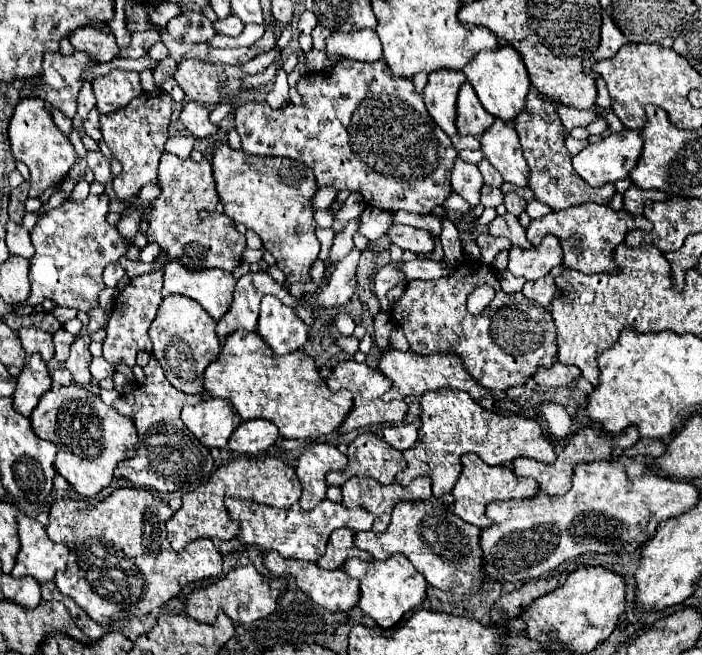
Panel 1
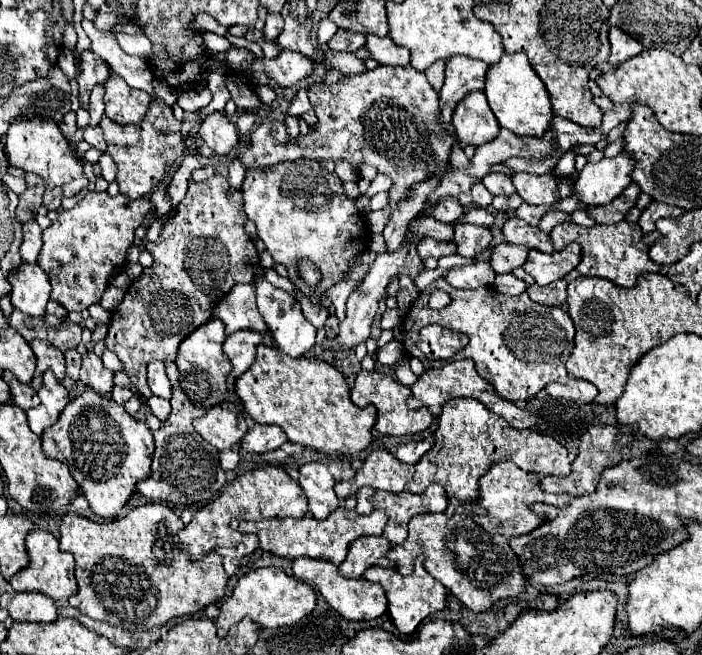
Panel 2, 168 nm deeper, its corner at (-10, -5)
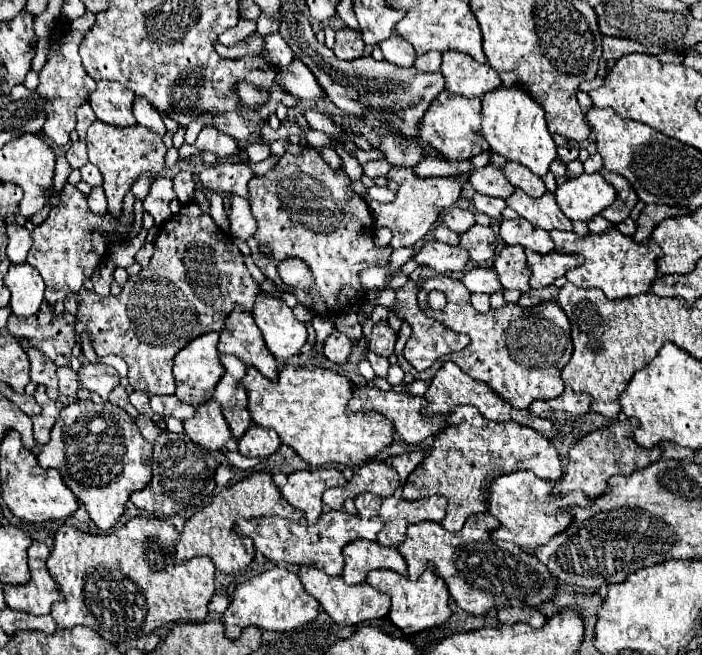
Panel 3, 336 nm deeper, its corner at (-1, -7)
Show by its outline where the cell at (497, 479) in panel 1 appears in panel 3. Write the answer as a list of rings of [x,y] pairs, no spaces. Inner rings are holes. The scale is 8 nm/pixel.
[[[511,472],[511,474],[501,474],[491,480],[489,486],[489,508],[487,514],[495,516],[499,520],[499,528],[491,530],[489,534],[495,540],[507,540],[523,550],[533,550],[541,544],[547,544],[555,534],[563,532],[569,522],[571,514],[561,512],[561,506],[553,500],[551,494],[551,482],[537,478],[533,472]]]

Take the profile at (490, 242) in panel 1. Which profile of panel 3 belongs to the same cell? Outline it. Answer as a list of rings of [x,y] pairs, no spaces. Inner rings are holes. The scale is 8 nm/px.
[[[505,246],[493,260],[501,286],[515,288],[519,292],[529,290],[529,268],[525,264],[525,252],[521,246]]]

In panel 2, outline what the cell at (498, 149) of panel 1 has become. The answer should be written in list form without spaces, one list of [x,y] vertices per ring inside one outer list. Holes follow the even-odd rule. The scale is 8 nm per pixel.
[[[520,172],[520,174],[514,174],[512,182],[520,198],[532,206],[552,206],[560,202],[558,184],[552,174],[536,176],[536,174]]]

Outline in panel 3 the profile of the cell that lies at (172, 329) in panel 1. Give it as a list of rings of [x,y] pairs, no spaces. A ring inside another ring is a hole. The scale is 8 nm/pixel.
[[[201,334],[201,338],[195,338],[193,342],[189,342],[189,346],[185,346],[183,350],[177,352],[175,362],[173,362],[173,378],[177,384],[177,392],[175,396],[189,404],[189,406],[201,406],[203,402],[211,400],[213,390],[219,382],[219,378],[223,376],[223,366],[219,362],[219,352],[217,352],[217,340],[219,334]]]

